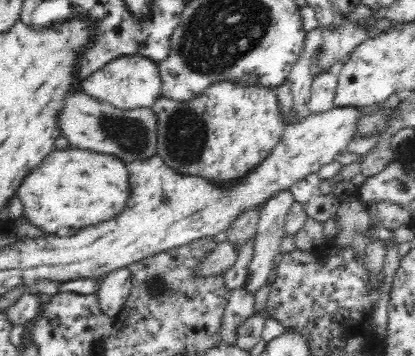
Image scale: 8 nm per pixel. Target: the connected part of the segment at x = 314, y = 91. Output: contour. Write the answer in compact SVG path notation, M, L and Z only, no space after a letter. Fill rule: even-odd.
M324 71L317 74L311 85L311 98L307 103L313 114L333 110L338 85L337 71Z

